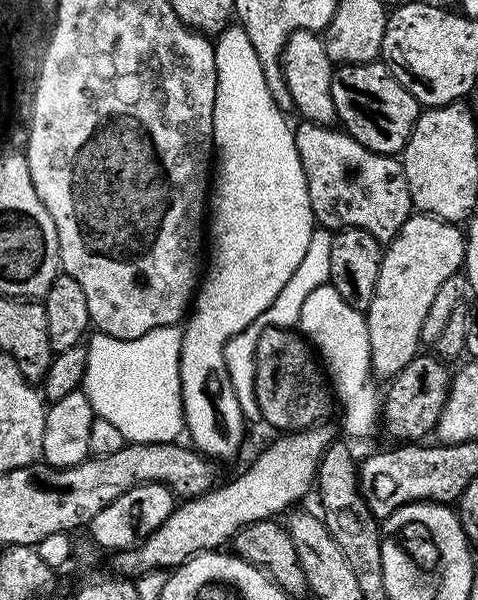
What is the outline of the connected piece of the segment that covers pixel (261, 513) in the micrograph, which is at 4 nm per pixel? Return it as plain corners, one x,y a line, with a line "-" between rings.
316,423
298,433
283,433
276,436
272,445
267,445
255,457
255,462
240,477
222,483
196,497
180,500
177,507
167,516
165,523
157,527
138,545
114,554
115,565
127,579
139,579
142,573
154,569
174,571
198,553
209,553
234,538
235,532
249,523
270,521
278,513
286,514
307,492
312,492
317,481
319,460
325,455
333,440
327,423

